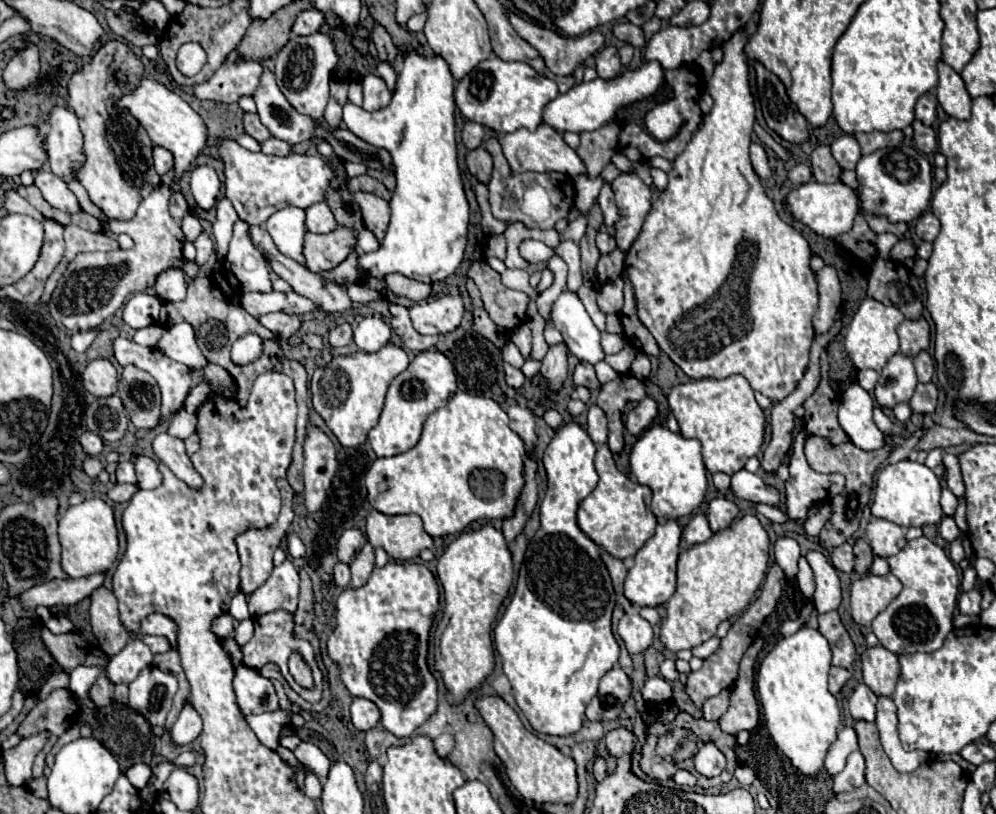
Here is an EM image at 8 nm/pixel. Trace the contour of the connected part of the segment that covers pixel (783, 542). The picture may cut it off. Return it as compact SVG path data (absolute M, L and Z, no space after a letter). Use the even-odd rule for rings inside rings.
M781 536L775 542L775 562L783 568L787 578L795 578L797 574L797 560L801 556L801 548L797 544L797 540L789 538L789 536Z

